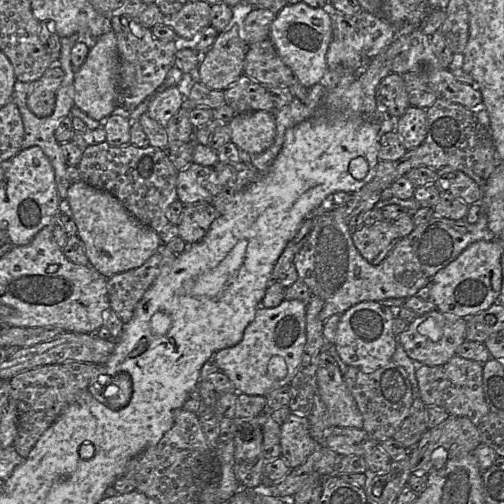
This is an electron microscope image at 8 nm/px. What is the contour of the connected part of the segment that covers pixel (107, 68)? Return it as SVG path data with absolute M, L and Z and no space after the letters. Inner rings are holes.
M110 31L97 39L82 66L74 76L74 106L94 120L105 122L119 107L119 55L115 33Z

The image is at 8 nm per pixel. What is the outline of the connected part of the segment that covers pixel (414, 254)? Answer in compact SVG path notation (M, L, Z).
M333 210L322 212L315 217L305 244L294 256L293 263L299 278L308 286L312 295L323 300L319 318L324 323L332 315L342 314L362 301L382 302L388 298L406 299L415 296L422 287L430 285L439 270L455 260L469 245L480 240L493 241L495 239L495 235L488 228L485 213L473 224L468 223L465 219L452 220L435 215L429 221L415 226L410 234L397 242L380 264L373 265L360 254L353 242L352 235L353 232L348 222L336 220Z

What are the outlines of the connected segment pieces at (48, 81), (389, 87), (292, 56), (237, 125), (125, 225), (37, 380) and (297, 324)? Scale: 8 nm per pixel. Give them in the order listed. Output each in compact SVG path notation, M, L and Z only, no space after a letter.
M58 60L40 79L33 82L33 89L27 98L27 106L34 115L44 118L53 113L57 91L63 77L64 72Z
M391 72L381 81L377 100L386 107L390 116L401 117L405 113L410 102L401 74Z
M304 2L287 4L271 23L269 39L295 78L308 89L318 84L328 71L326 54L332 40L332 24L323 8L312 8Z
M268 111L235 114L229 125L231 142L251 155L267 150L276 137L275 116Z
M83 180L73 182L67 195L77 226L77 235L85 244L89 264L106 277L143 265L162 243L159 233L135 218L110 192Z
M64 362L43 365L12 377L9 380L10 395L15 405L18 428L13 447L17 453L27 458L43 433L81 394L91 393L99 402L108 405L109 398L104 395L104 390L111 382L101 383L104 375L105 363Z
M287 299L274 308L259 306L242 340L216 353L220 371L229 377L239 394L266 396L276 388L290 385L302 362L307 341L306 308L303 301Z

